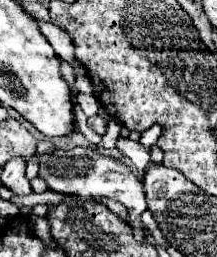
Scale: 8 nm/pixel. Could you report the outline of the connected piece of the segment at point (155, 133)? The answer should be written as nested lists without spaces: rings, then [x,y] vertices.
[[[158,124],[153,125],[148,130],[142,132],[139,143],[145,147],[156,145],[159,136],[161,135],[161,127]]]

